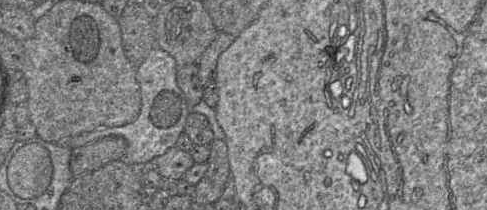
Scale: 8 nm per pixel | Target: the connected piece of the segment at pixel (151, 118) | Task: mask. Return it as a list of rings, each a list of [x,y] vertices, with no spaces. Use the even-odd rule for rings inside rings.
[[[154,46],[145,59],[136,66],[136,80],[141,94],[141,108],[138,117],[131,123],[108,128],[97,128],[90,132],[67,138],[57,144],[77,148],[107,136],[121,136],[127,142],[124,159],[129,164],[148,163],[175,146],[179,135],[184,131],[190,113],[183,92],[176,82],[177,64],[167,52]]]

